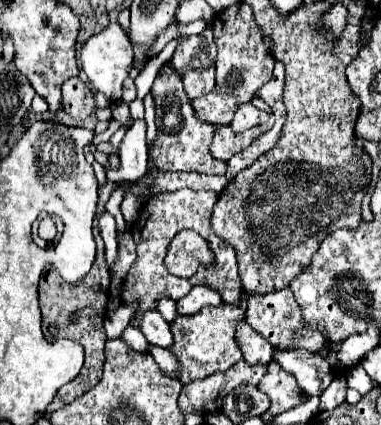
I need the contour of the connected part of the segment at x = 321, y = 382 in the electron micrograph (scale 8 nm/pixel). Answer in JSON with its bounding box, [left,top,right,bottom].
[273,347,333,395]

